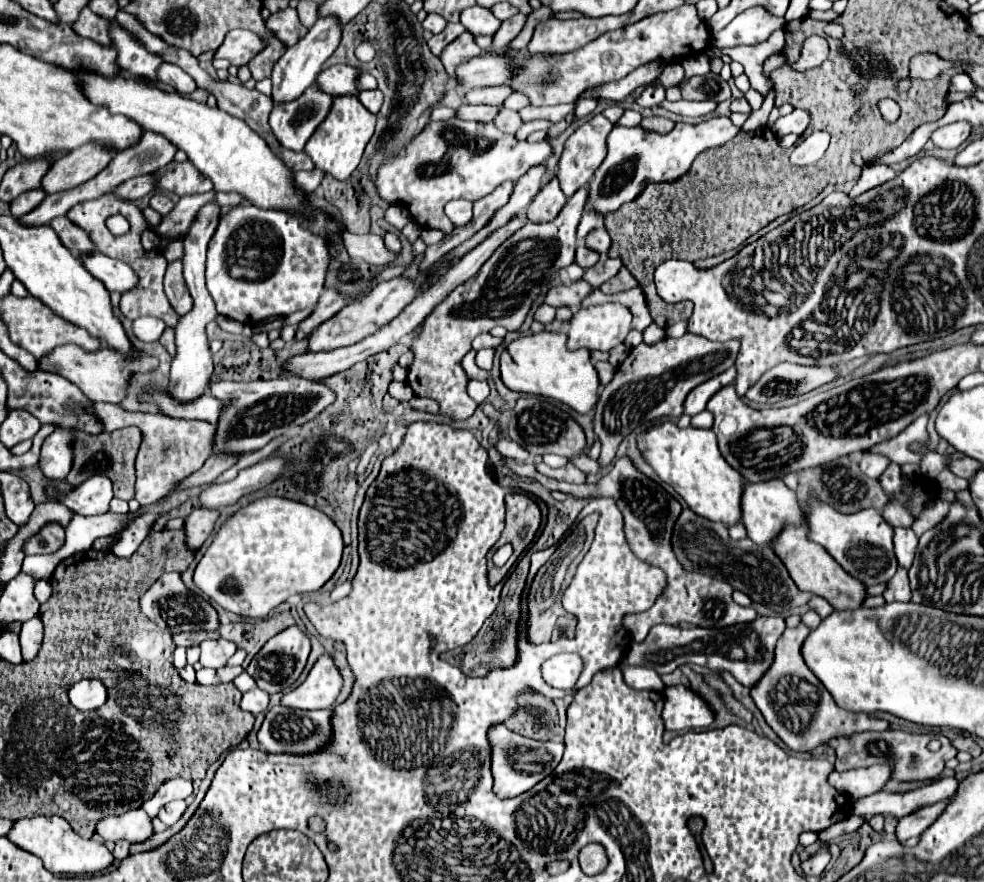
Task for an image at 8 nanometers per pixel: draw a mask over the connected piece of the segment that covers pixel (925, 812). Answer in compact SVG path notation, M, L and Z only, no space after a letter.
M943 800L943 802L937 802L933 806L919 808L909 816L903 816L897 824L897 838L901 842L905 842L911 836L921 836L939 818L939 814L943 814L947 804L949 804L949 800Z

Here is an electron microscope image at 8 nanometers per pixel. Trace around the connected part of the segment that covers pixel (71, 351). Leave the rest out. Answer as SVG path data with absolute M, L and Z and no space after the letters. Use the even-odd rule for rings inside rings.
M73 344L59 346L59 348L55 348L55 352L43 356L39 360L39 368L43 372L53 372L53 374L67 378L69 382L75 382L79 386L79 390L91 400L105 400L105 402L113 402L113 404L121 404L127 398L129 378L133 376L133 372L153 372L153 370L157 370L157 366L159 366L159 360L155 356L141 358L141 360L137 360L137 364L127 364L123 356L117 356L117 352L111 352L109 348L85 352L83 348L73 346Z

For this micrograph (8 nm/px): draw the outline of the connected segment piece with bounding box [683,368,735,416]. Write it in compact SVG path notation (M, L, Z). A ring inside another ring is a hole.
M729 368L729 370L725 370L723 374L719 374L719 376L711 378L711 380L707 380L707 382L703 382L703 384L699 384L699 388L693 388L693 392L689 392L687 398L685 398L683 414L695 416L695 414L703 412L707 400L709 400L719 388L731 384L733 378L735 378L735 368Z

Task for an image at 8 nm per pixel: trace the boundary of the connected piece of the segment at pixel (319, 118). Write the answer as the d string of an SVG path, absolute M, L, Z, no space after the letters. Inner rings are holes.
M309 86L299 98L275 104L269 116L275 138L289 150L303 150L309 136L327 116L331 98L333 96Z

